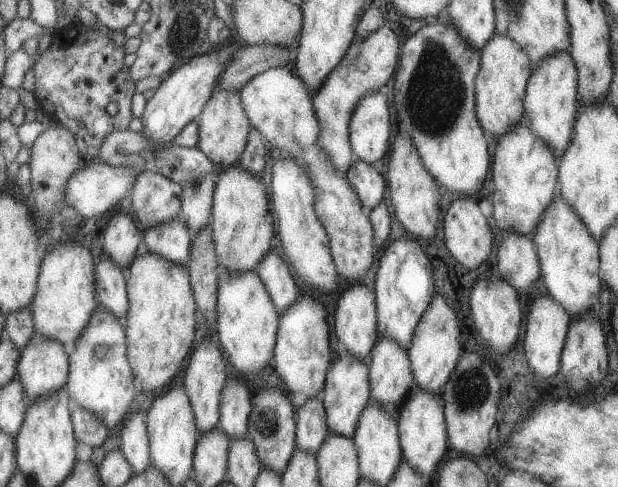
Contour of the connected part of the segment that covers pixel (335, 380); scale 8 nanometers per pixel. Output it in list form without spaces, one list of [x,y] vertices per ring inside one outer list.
[[[340,351],[332,368],[326,373],[326,382],[321,397],[330,431],[353,438],[361,412],[371,399],[367,361],[348,352]]]

